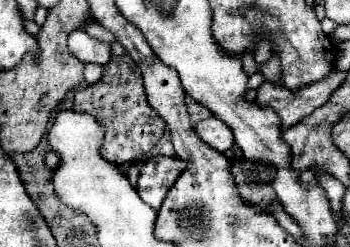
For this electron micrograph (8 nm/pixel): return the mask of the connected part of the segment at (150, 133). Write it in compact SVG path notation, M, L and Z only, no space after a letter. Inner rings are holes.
M129 55L113 57L99 83L89 85L75 93L73 109L77 113L89 113L89 115L97 117L97 121L105 127L103 145L99 149L99 153L101 153L101 157L105 157L105 161L111 161L115 165L121 165L127 161L139 161L163 137L165 121L161 121L161 117L157 117L153 113L153 109L149 109L149 103L143 97L145 95L143 95L141 71L131 61Z

